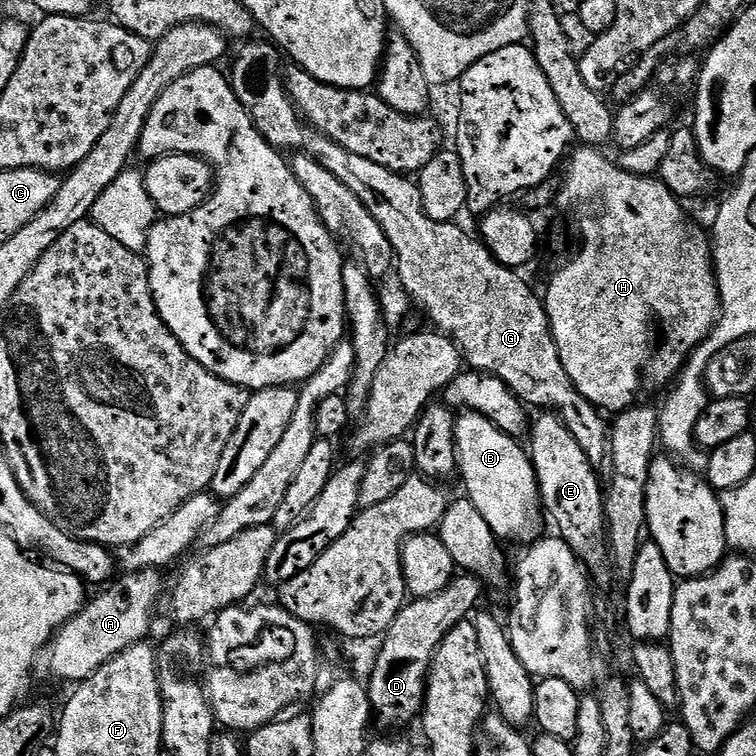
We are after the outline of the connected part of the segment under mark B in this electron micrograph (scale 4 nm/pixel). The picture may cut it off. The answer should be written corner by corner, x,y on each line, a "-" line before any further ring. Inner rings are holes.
465,411
456,416
456,466
458,476
464,479
466,498
486,518
490,530
494,530
496,539
501,542
517,540
523,546
531,545
541,539
546,528
546,516
540,503
540,487
536,481
536,471
532,465
532,457
520,445
521,441
515,436
508,436
490,418
486,418
477,412

